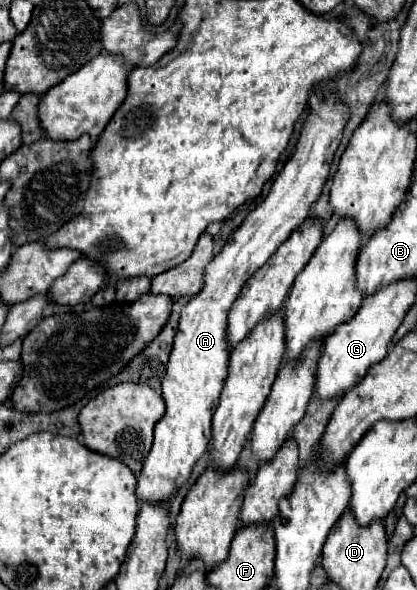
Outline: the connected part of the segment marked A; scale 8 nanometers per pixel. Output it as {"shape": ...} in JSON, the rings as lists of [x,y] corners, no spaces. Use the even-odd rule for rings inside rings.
{"shape":[[[334,94],[330,98],[310,100],[310,114],[302,124],[300,138],[278,178],[274,180],[270,194],[260,206],[248,212],[244,222],[230,234],[222,252],[214,256],[204,270],[204,288],[182,308],[166,376],[162,380],[166,414],[154,428],[154,444],[138,476],[136,494],[140,504],[156,504],[172,498],[188,480],[196,460],[206,452],[210,442],[212,414],[218,404],[222,384],[228,376],[228,312],[246,280],[260,266],[264,266],[278,246],[288,240],[290,232],[302,226],[310,216],[310,208],[322,194],[324,182],[330,174],[330,164],[342,140],[348,118],[348,106]]]}

